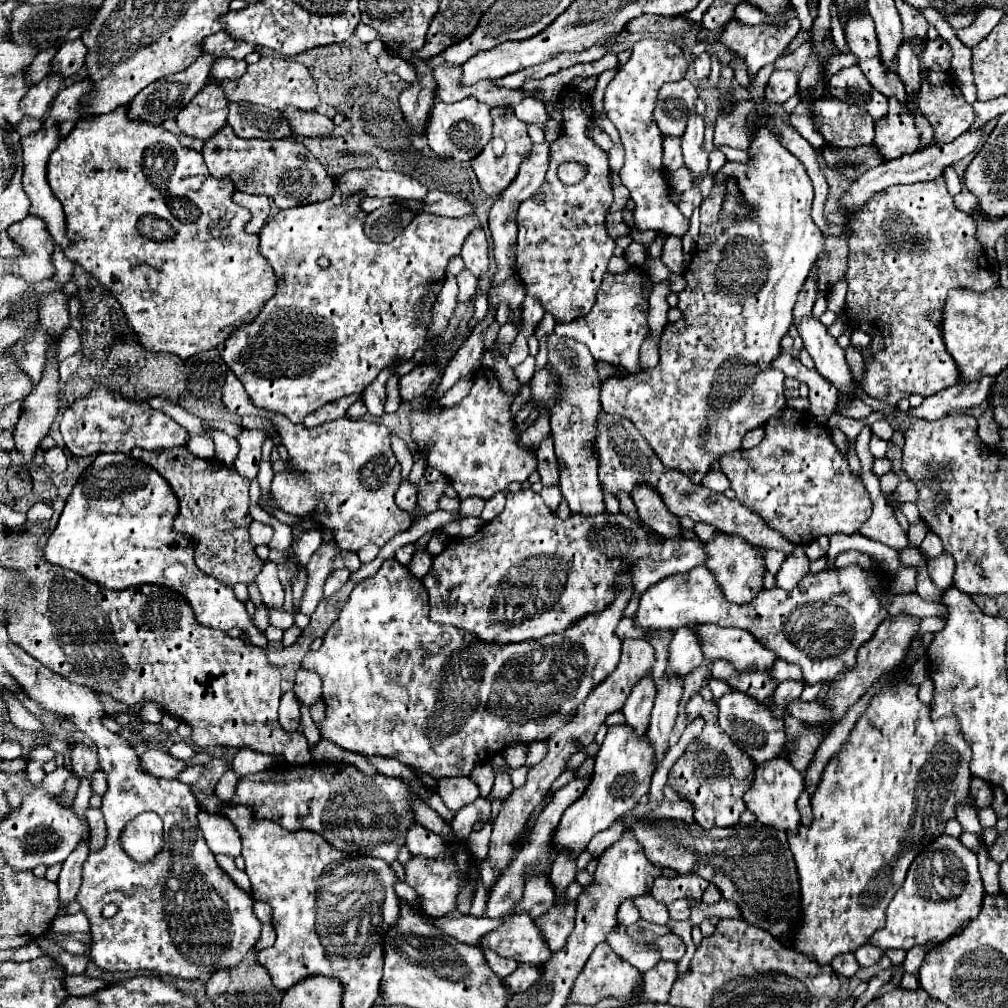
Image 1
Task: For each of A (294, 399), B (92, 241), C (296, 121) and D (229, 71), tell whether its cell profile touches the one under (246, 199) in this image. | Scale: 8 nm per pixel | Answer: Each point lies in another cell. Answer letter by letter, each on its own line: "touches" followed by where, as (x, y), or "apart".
A: touches (263, 226)
B: touches (248, 211)
C: apart
D: apart

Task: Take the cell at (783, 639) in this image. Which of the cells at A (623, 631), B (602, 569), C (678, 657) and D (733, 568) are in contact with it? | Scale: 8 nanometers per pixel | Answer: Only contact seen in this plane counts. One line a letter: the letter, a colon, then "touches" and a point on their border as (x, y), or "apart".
A: touches (638, 628)
B: touches (671, 575)
C: touches (683, 626)
D: touches (721, 591)

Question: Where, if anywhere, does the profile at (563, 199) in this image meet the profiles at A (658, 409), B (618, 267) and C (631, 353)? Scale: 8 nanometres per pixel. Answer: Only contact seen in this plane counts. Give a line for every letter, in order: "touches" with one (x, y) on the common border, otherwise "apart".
A: apart
B: touches (608, 262)
C: touches (592, 306)

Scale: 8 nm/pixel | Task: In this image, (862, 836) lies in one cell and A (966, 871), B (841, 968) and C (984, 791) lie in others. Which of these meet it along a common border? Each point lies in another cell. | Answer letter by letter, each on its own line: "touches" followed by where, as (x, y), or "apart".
A: touches (901, 885)
B: touches (840, 954)
C: touches (970, 794)

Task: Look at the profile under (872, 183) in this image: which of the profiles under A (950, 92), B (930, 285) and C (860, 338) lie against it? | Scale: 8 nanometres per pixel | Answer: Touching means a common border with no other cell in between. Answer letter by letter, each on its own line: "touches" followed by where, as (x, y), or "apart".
A: touches (950, 141)
B: touches (892, 186)
C: apart

